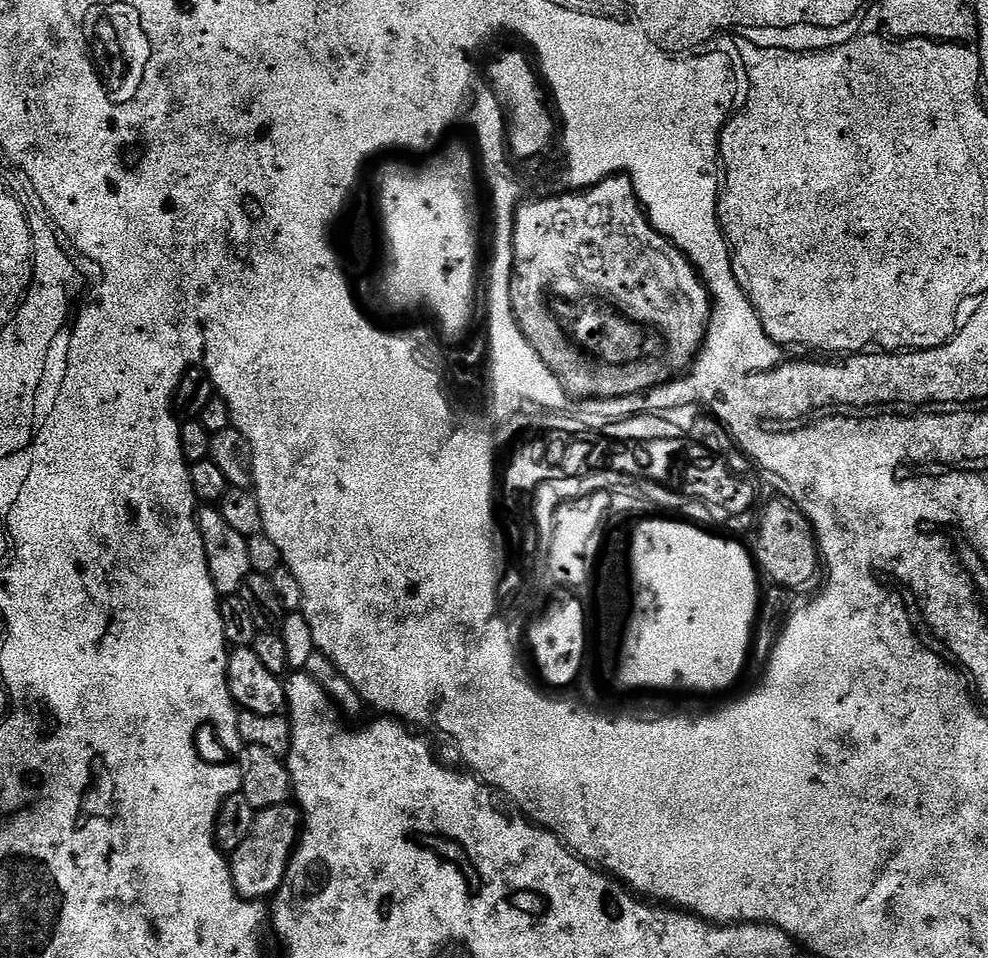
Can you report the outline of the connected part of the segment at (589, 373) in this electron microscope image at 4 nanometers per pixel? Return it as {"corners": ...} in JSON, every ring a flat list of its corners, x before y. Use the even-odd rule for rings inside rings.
{"corners":[[627,174,607,176,591,188,583,192,565,192,563,194,545,195,545,200,528,198,515,209,514,222,514,264,510,269,506,294,510,311,515,314,512,324,516,324,516,332,520,332,520,340,534,347,540,364,548,368,548,376,556,380,556,388,564,396,564,408,548,408,548,404,532,402,532,410,526,416,528,422,528,440,548,446,554,438,584,434,584,432,608,432,608,422,612,418,612,410,604,410,609,406,638,406,647,401,644,393,658,384,668,381,674,374,689,369,700,353,707,326,712,318,713,303,703,281,680,249,674,247,665,236,652,236,648,232,651,224,636,197,631,178],[548,291,557,292,568,300,576,300,579,296,597,296,600,302,613,300,630,321,626,324,608,324,608,332,600,333,599,303,588,304,576,312,572,320,572,336,588,352,597,352,604,360,628,360,639,356,644,344,640,341,641,324,656,324,659,330,668,332,668,340,672,340,672,350,666,358,653,360,647,355,642,360,632,360,622,364,603,364,598,357,587,360,576,349,576,344,568,340,562,332,559,322,547,316,548,308,544,295]]}

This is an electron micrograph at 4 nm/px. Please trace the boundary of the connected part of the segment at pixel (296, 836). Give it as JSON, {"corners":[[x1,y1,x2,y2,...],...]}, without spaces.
{"corners":[[295,803,261,808,255,813,252,828,245,840,239,841,231,849,230,867,236,892,242,900,264,902,275,897,276,891,286,878,292,853,296,851,296,841,300,839,302,813]]}

